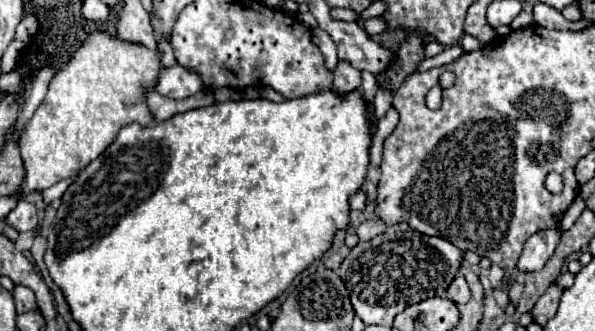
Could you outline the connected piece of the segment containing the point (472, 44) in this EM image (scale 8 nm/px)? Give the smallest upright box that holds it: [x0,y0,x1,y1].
[459,34,485,52]

